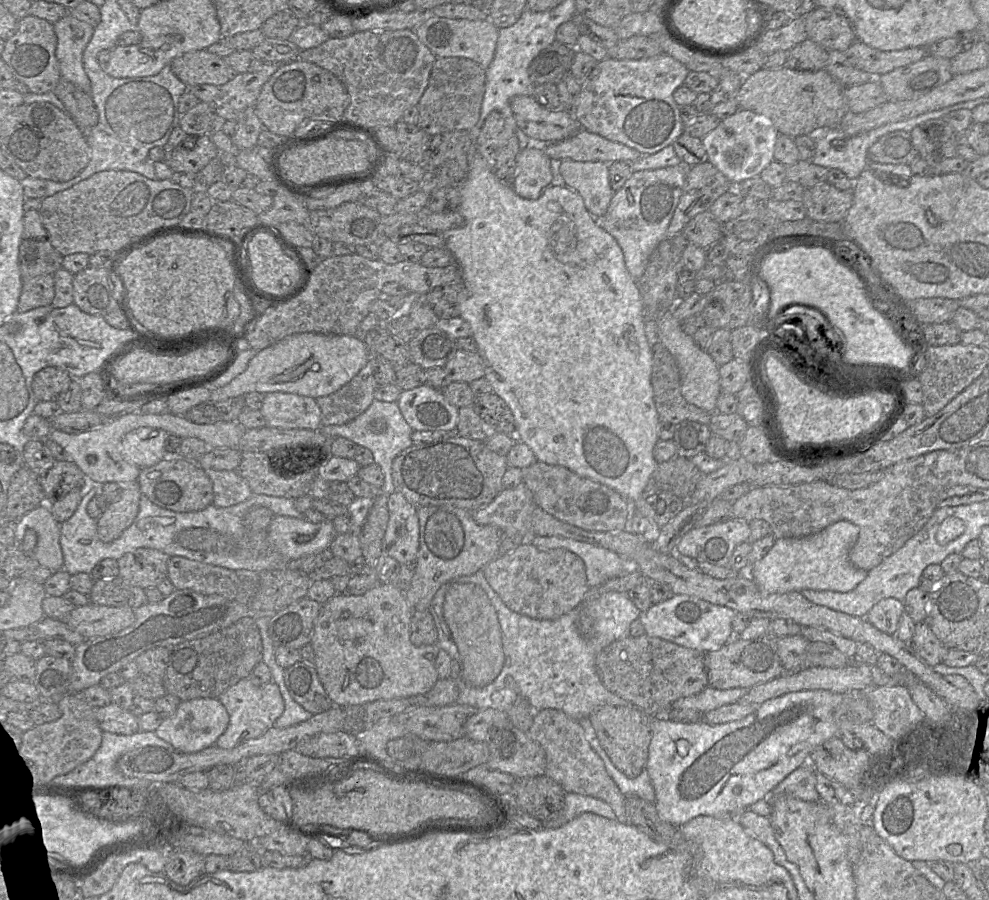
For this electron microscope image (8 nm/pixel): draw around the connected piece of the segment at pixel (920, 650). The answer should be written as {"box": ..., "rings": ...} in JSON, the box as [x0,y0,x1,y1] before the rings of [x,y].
{"box":[909,621,949,668],"rings":[[[925,621],[916,623],[909,646],[932,668],[943,662],[949,650],[936,637]]]}

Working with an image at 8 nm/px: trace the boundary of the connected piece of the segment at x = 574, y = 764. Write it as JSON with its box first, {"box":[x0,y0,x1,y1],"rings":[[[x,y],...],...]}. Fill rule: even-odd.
{"box":[527,709,626,822],"rings":[[[556,709],[540,711],[527,734],[545,751],[546,774],[559,783],[566,793],[592,796],[608,803],[616,820],[626,822],[625,796],[609,776],[602,759],[591,748],[578,721]]]}

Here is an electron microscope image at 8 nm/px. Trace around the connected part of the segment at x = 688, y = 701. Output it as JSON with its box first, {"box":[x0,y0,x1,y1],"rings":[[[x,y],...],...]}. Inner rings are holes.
{"box":[669,685,747,714],"rings":[[[708,685],[698,694],[674,701],[669,709],[693,709],[703,714],[724,705],[736,703],[747,691],[746,688],[721,690]]]}

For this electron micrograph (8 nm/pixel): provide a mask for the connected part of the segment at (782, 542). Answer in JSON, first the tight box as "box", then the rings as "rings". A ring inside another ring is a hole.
{"box":[751,521,867,593],"rings":[[[839,521],[823,530],[798,538],[776,539],[770,551],[758,562],[751,565],[751,578],[762,592],[786,593],[806,589],[849,592],[866,576],[867,571],[855,568],[849,561],[849,552],[859,535],[859,527],[850,521]]]}

